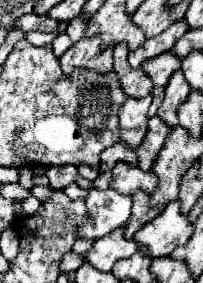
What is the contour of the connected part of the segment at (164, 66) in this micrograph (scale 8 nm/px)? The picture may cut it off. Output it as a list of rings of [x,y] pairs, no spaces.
[[[164,52],[152,60],[146,60],[142,64],[142,70],[150,76],[150,80],[154,82],[154,90],[152,90],[152,108],[150,108],[150,116],[158,110],[162,98],[164,98],[164,88],[170,80],[170,76],[180,68],[180,60],[170,54],[170,52]]]

